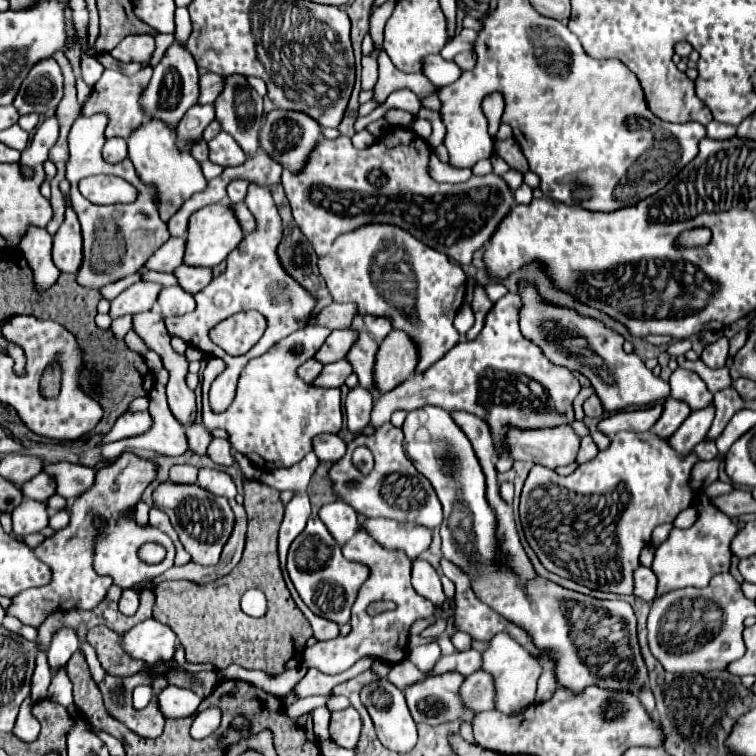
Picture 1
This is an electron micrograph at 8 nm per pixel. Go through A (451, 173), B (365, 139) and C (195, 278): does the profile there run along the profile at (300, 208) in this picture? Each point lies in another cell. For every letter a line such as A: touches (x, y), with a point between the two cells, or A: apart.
A: touches (440, 181)
B: touches (363, 148)
C: apart

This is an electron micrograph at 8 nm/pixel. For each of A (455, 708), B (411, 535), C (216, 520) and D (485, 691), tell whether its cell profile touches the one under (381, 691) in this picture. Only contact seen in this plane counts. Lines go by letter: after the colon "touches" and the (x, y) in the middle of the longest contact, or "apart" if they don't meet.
A: touches (408, 707)
B: apart
C: apart
D: apart

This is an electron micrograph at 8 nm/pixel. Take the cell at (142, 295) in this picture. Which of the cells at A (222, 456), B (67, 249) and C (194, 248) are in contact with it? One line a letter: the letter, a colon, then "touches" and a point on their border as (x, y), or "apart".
A: apart
B: apart
C: apart

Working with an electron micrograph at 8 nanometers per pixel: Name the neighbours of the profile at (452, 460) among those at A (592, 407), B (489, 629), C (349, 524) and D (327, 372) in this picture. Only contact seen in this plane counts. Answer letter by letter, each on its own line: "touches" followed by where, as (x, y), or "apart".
A: apart
B: touches (491, 607)
C: apart
D: apart

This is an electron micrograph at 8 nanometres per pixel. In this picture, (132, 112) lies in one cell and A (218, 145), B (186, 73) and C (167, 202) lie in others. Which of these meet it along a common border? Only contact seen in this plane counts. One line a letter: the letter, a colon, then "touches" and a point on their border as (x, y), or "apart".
A: apart
B: touches (144, 94)
C: touches (136, 127)

